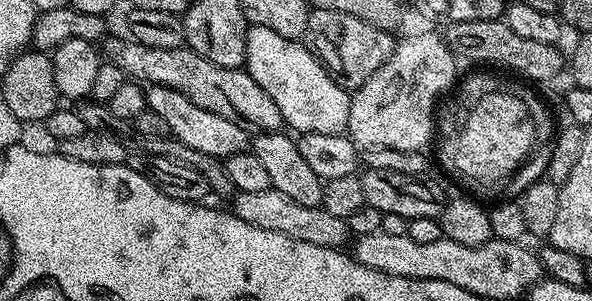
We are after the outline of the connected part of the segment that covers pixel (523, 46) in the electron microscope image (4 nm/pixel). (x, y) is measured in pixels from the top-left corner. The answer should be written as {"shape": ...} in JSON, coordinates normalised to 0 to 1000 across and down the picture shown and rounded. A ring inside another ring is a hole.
{"shape":[[[787,66],[758,73],[747,123],[757,143],[758,166],[772,196],[791,206],[819,206],[819,223],[846,219],[851,233],[867,233],[899,272],[926,272],[946,233],[946,179],[939,153],[914,146],[909,133],[887,133],[882,120],[861,106],[850,66]]]}

